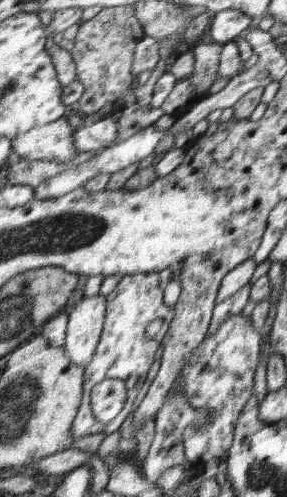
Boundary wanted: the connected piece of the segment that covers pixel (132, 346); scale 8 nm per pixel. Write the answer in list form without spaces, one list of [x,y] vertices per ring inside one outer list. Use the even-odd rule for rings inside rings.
[[[148,271],[123,275],[117,287],[106,297],[103,333],[91,365],[84,368],[81,403],[71,423],[71,434],[74,439],[97,433],[111,435],[118,431],[123,421],[131,415],[135,398],[145,383],[153,362],[158,358],[162,346],[159,339],[148,339],[145,336],[147,326],[159,318],[165,319],[166,325],[169,325],[175,316],[175,307],[167,307],[164,304],[163,290],[159,288],[159,272]],[[105,379],[121,379],[127,388],[127,397],[123,409],[113,420],[103,424],[95,419],[90,408],[90,398],[94,387]]]

